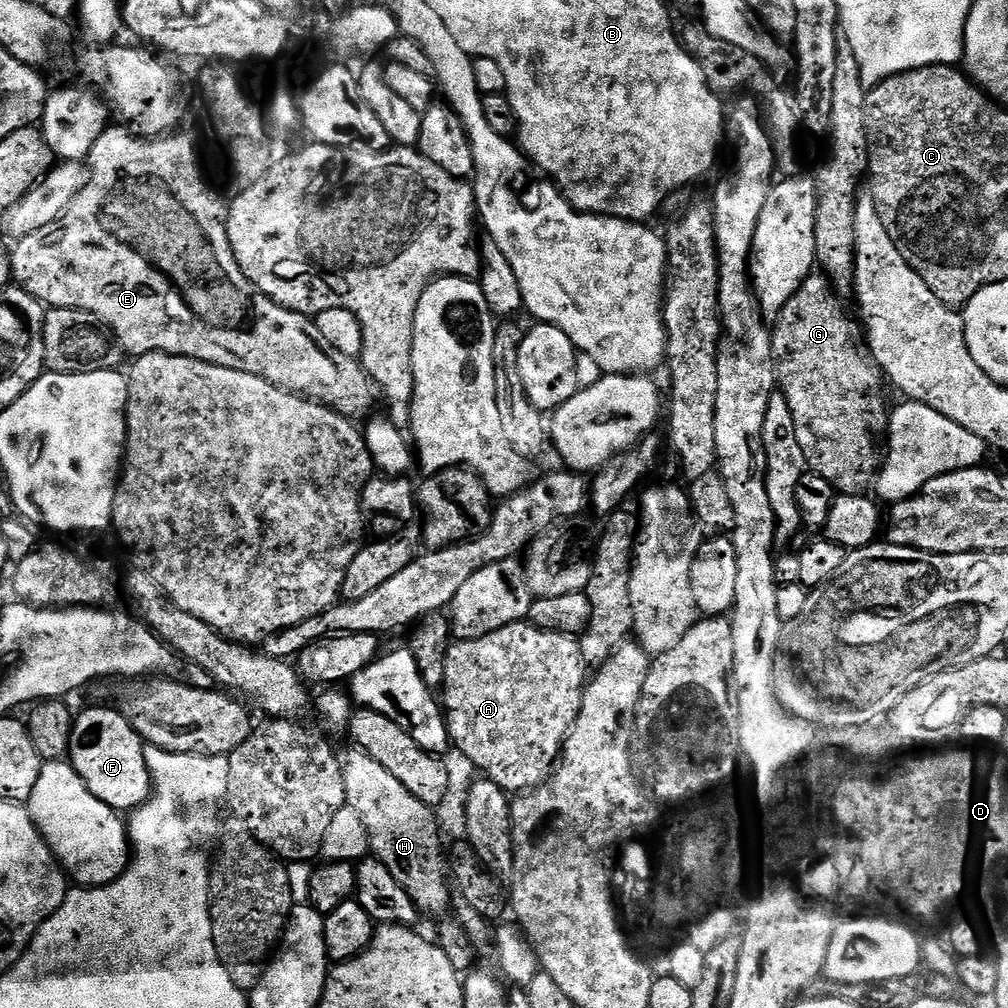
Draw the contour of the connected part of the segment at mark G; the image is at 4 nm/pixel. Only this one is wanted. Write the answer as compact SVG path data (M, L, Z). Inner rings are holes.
M811 274L802 282L775 321L772 332L772 350L782 358L778 364L778 388L789 401L795 402L792 409L798 442L802 442L808 458L808 468L817 476L826 478L837 493L859 495L864 484L871 485L878 472L878 456L872 448L868 448L868 440L860 436L864 428L887 429L890 412L884 409L884 400L876 396L880 392L882 373L872 351L862 339L862 328L848 317L844 304L840 300L832 281L823 274ZM858 399L864 404L855 404Z

